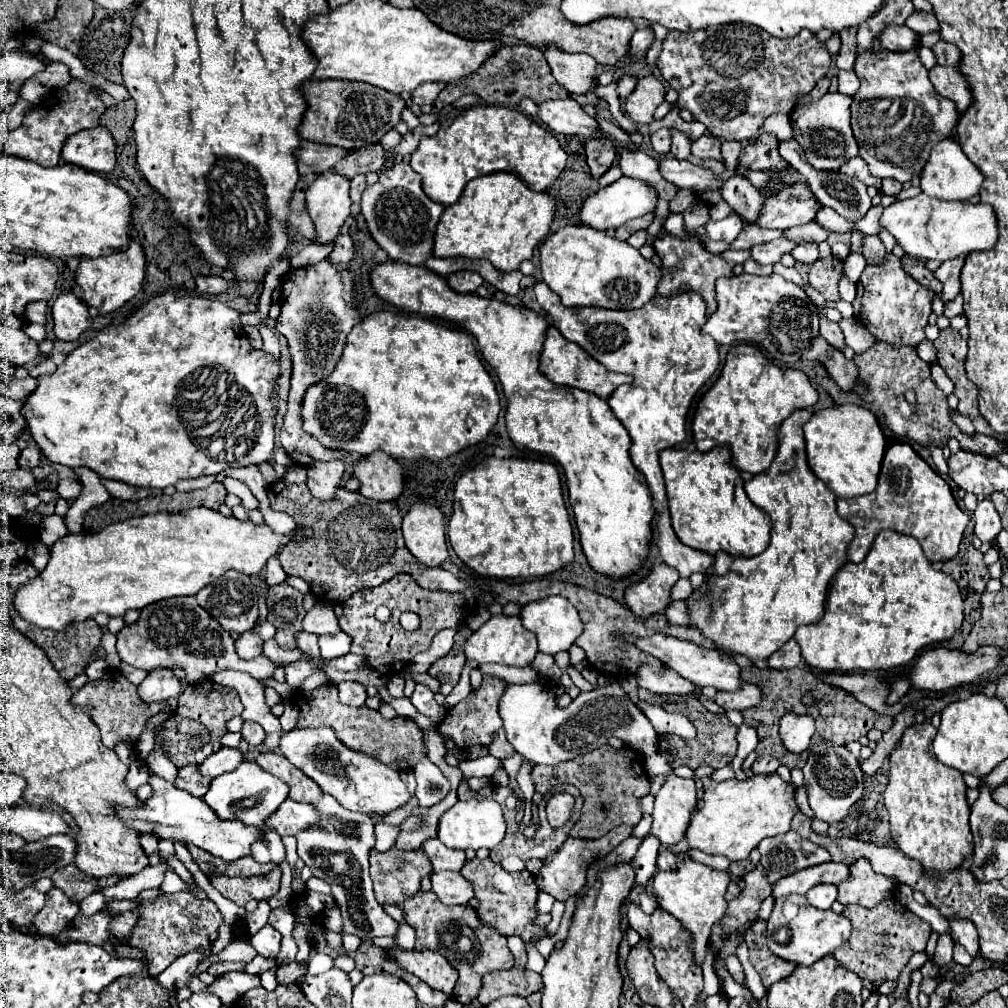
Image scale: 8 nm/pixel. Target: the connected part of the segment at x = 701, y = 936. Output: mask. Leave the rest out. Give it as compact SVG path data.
M687 852L677 854L677 868L675 870L669 870L669 872L659 870L653 876L653 894L657 898L657 908L675 916L695 936L699 960L703 960L703 956L705 956L703 944L709 940L713 924L727 910L725 890L727 890L729 880L731 880L729 872L721 872L721 870L715 870L715 868L705 866L701 862L695 862L695 860L687 858Z

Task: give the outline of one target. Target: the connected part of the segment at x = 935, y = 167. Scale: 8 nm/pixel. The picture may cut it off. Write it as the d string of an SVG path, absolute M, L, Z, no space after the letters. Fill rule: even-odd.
M953 138L937 142L937 146L933 146L927 158L927 164L921 170L921 190L927 196L939 200L969 200L979 192L981 184L983 184L983 174L971 164L971 160L965 156L961 146Z

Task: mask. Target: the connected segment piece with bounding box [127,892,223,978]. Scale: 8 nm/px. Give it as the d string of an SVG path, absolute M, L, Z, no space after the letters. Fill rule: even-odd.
M175 892L171 896L161 896L155 902L145 900L137 908L141 910L141 918L127 944L147 954L151 978L159 976L173 960L191 950L201 948L203 954L209 956L213 942L219 938L219 926L223 922L223 916L209 898L197 900L191 892Z

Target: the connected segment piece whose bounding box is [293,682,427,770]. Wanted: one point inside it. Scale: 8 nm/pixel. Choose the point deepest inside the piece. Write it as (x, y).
(398, 743)

